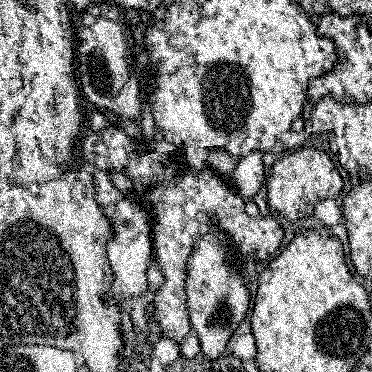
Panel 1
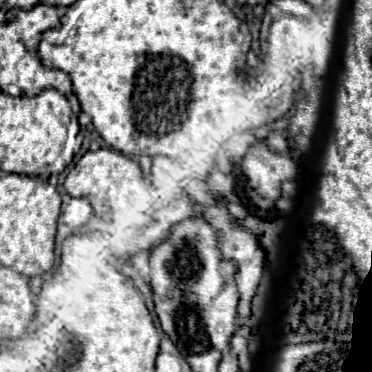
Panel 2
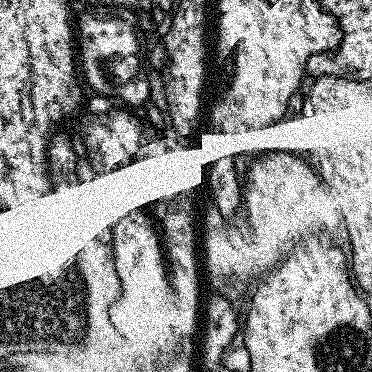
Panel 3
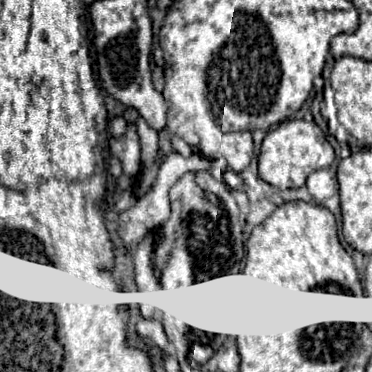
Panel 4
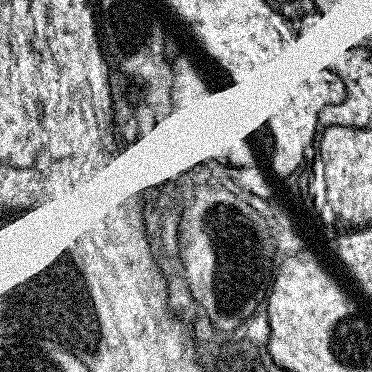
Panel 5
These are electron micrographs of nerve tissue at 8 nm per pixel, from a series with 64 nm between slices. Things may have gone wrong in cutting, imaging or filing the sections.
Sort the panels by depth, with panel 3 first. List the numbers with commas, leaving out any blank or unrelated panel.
3, 1, 2, 4, 5

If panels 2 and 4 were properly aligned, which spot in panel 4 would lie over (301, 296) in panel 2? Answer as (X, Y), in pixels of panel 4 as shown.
(19, 335)

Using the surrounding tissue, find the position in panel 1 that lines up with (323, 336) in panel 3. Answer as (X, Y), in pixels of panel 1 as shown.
(323, 317)

